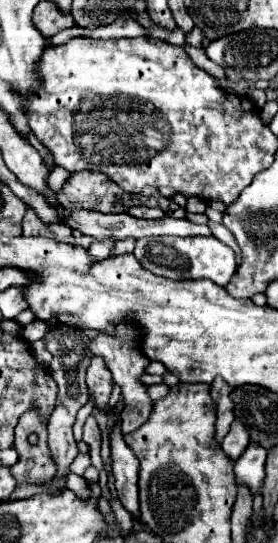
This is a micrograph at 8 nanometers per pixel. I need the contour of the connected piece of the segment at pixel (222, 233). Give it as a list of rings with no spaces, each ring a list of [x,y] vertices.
[[[211,220],[208,221],[207,224],[212,232],[212,235],[215,236],[219,241],[223,242],[225,245],[229,246],[236,254],[236,262],[237,268],[241,265],[241,250],[238,247],[233,235],[223,223],[213,222]]]

